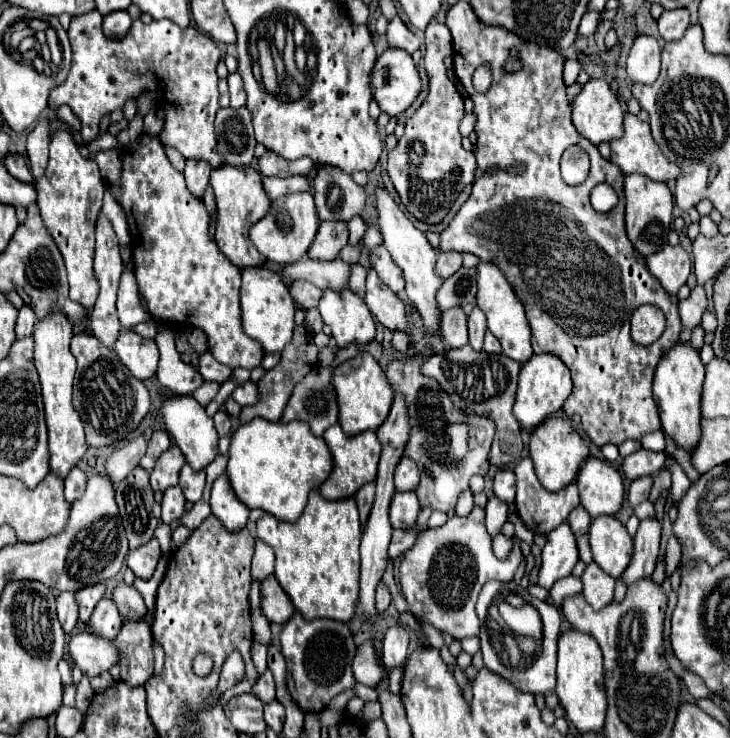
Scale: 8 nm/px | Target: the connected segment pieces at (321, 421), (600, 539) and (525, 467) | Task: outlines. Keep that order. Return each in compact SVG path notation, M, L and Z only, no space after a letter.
M318 366L304 382L296 384L292 398L284 410L282 422L304 420L310 424L314 436L322 436L326 428L338 422L336 394L330 384L330 370Z
M598 516L588 530L594 562L612 578L626 570L632 558L632 538L614 516Z
M522 458L518 462L518 466L514 468L514 474L518 478L518 482L516 482L516 486L518 486L516 510L518 510L518 516L522 518L522 522L526 524L526 528L532 530L534 534L548 534L550 530L554 530L556 526L560 526L568 518L572 508L576 508L580 504L576 484L568 484L566 488L562 488L558 492L544 490L544 486L538 482L538 478L534 474L534 466L532 466L530 458Z

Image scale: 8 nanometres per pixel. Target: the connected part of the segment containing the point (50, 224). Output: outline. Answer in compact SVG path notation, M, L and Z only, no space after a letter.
M58 130L50 136L50 160L44 178L34 184L38 192L38 208L46 230L54 238L68 270L70 298L86 308L96 302L96 278L92 274L94 258L94 228L102 210L102 196L106 184L98 172L98 166L91 158L80 154L74 138L66 130Z

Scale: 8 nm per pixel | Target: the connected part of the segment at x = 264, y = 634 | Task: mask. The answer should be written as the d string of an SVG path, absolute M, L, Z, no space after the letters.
M252 610L252 624L254 624L254 640L270 644L270 622L262 614L262 610Z

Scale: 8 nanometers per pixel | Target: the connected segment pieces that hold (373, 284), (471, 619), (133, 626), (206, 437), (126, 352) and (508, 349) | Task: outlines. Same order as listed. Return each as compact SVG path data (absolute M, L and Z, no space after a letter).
M368 268L368 274L366 274L364 302L382 326L386 326L388 330L402 330L402 332L410 334L412 328L408 328L410 322L408 322L406 306L400 302L400 298L388 286L384 286L380 282L374 268Z
M474 506L474 510L464 518L454 516L440 528L428 528L428 530L420 532L420 536L416 538L416 544L404 552L404 558L400 562L400 588L408 602L410 614L418 622L426 622L426 624L434 626L436 630L446 632L454 638L470 638L470 636L480 634L476 600L478 600L482 586L488 580L510 582L514 578L516 570L520 568L520 562L522 562L522 554L516 544L514 544L514 550L508 556L508 560L498 560L494 556L492 540L490 540L490 534L486 532L486 524L484 524L484 508Z
M124 618L122 630L116 636L116 648L120 654L120 680L128 686L144 684L154 670L152 640L146 618Z
M162 396L162 406L160 406L166 432L174 440L174 444L182 450L186 456L186 462L194 468L206 468L218 454L218 434L214 428L212 418L204 412L204 406L200 406L192 396Z
M124 332L114 342L114 352L122 358L122 362L136 374L136 378L150 378L158 366L158 346L154 340L148 340L136 332Z
M478 262L476 284L478 284L476 306L486 314L488 330L500 340L502 352L508 358L524 364L532 356L532 346L530 346L530 326L528 326L528 320L526 320L522 302L516 298L512 286L504 278L504 274L500 274L500 270L494 262Z

